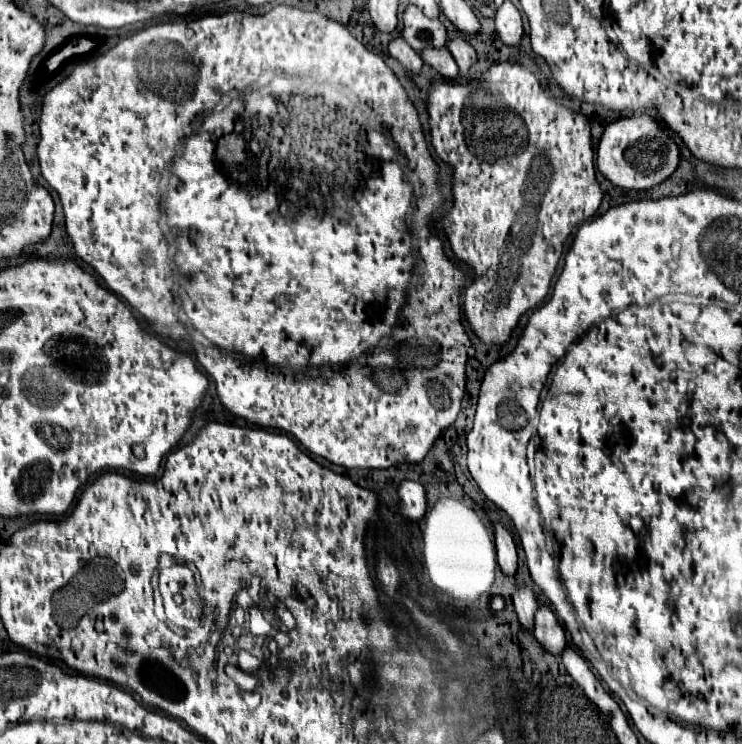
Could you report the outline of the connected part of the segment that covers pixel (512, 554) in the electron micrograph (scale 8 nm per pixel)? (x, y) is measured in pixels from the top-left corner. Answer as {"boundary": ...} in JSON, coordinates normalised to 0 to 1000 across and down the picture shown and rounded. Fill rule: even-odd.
{"boundary":[[[667,703],[667,735],[670,735],[670,757],[681,773],[691,776],[697,767],[697,735],[689,716],[675,706]]]}

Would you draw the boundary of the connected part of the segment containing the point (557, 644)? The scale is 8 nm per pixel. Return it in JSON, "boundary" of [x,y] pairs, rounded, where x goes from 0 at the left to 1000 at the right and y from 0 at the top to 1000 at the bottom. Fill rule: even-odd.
{"boundary":[[[726,808],[726,819],[721,821],[721,840],[718,840],[721,859],[745,880],[756,880],[756,875],[764,867],[761,848],[751,832],[751,827],[732,810]]]}

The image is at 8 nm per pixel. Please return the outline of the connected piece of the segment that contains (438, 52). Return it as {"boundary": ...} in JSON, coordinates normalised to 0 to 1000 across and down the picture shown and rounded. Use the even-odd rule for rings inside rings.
{"boundary":[[[594,63],[594,66],[570,66],[567,79],[602,106],[613,106],[616,98],[619,98],[611,74],[605,74],[605,69],[600,63]]]}

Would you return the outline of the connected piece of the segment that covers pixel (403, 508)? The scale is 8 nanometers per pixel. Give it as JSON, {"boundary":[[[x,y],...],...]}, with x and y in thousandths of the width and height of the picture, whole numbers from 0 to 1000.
{"boundary":[[[540,647],[535,657],[538,690],[549,700],[565,700],[573,692],[573,657],[559,647]]]}

